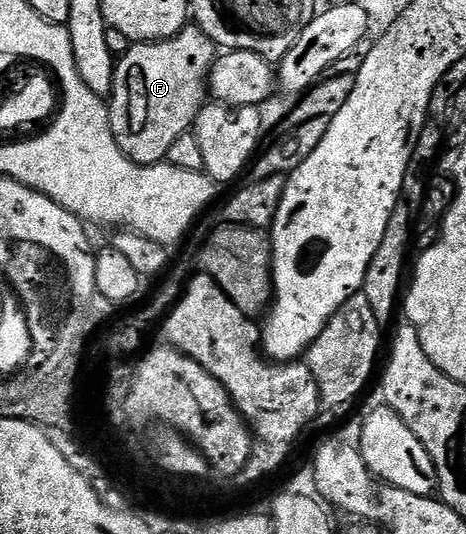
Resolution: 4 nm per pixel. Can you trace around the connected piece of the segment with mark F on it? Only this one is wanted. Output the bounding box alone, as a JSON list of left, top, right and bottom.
[109,24,217,166]

